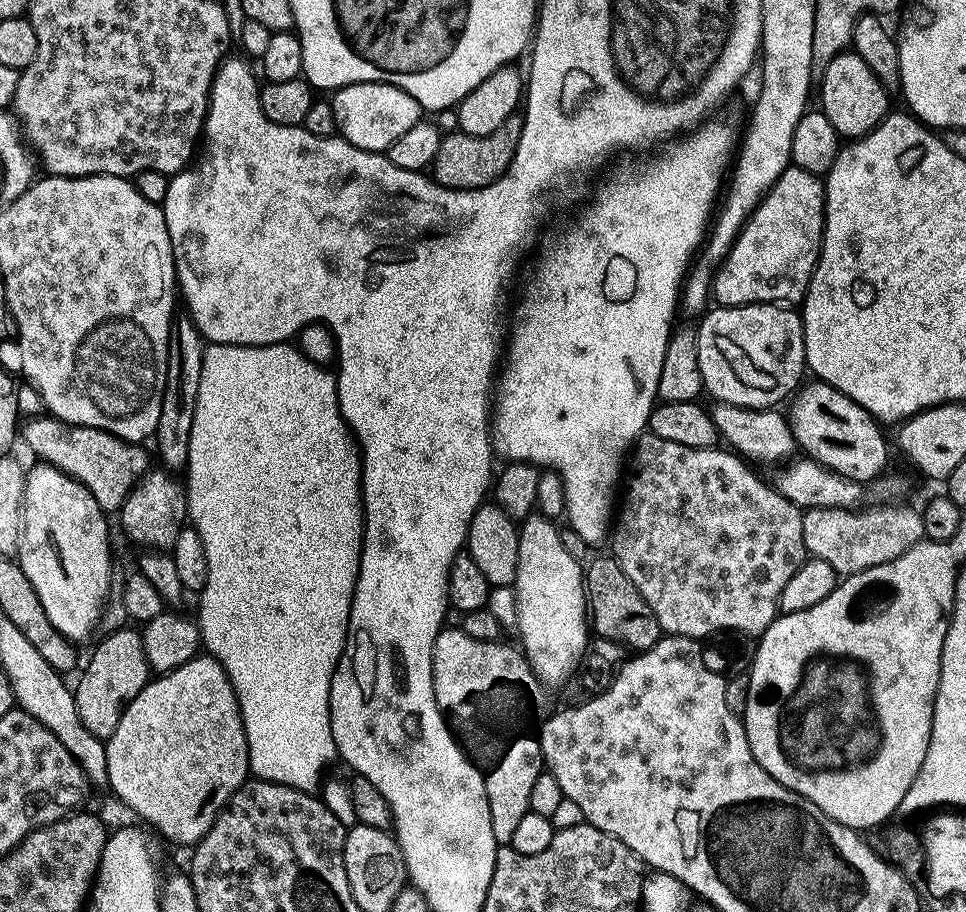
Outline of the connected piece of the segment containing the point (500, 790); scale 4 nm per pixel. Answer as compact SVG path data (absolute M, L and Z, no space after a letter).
M533 730L510 750L506 762L498 766L488 777L490 786L490 802L494 802L494 830L501 845L510 846L522 827L532 815L534 806L534 794L538 785L550 775L550 754L548 753L548 739L539 731Z

